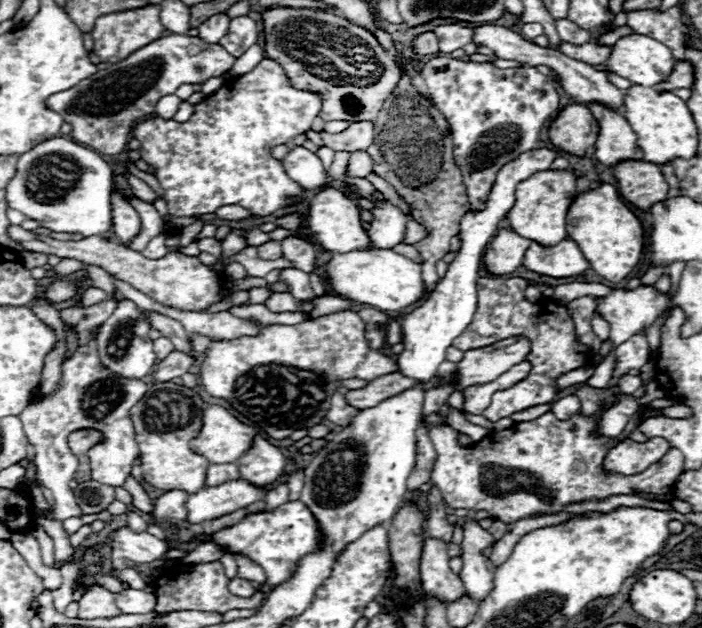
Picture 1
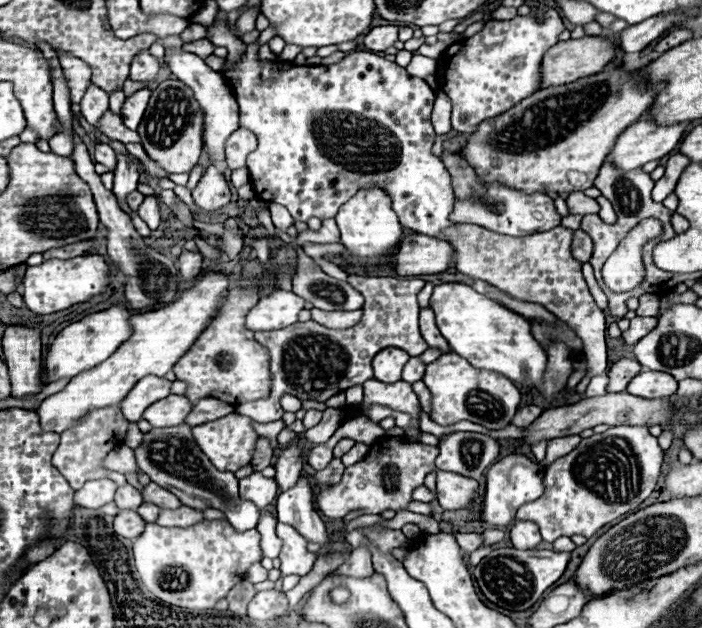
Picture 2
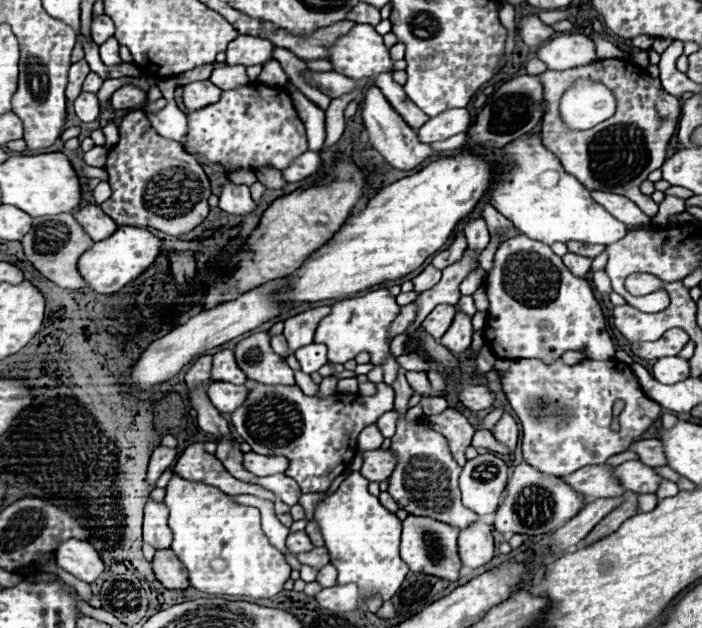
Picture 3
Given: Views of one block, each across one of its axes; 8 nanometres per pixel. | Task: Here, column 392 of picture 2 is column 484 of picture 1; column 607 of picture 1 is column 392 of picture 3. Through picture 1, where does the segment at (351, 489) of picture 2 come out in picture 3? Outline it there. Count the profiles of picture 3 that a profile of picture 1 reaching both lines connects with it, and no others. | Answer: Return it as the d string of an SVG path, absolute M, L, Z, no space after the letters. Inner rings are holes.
M400 368L396 384L392 386L396 392L394 410L400 416L398 416L396 434L392 436L392 446L390 446L390 452L398 460L396 460L394 472L388 478L388 484L390 484L388 494L398 502L398 506L402 506L406 512L410 512L414 516L430 516L434 520L442 520L442 522L458 526L462 530L462 528L466 528L466 524L472 524L474 520L478 520L478 514L466 510L460 502L458 476L460 476L462 466L458 466L454 462L448 442L440 432L434 432L426 424L422 424L422 420L412 420L412 422L406 420L406 412L410 408L408 400L412 398L414 390L408 386L404 374L406 374L406 370Z

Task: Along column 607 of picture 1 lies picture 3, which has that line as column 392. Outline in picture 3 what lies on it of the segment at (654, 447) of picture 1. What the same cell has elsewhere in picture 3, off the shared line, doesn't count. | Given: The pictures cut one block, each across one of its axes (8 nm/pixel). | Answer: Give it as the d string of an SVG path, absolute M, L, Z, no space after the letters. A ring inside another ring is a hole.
M378 448L378 450L370 450L370 452L362 452L362 454L364 454L364 464L360 468L362 476L368 478L370 482L388 480L388 476L394 470L394 464L396 464L392 452Z

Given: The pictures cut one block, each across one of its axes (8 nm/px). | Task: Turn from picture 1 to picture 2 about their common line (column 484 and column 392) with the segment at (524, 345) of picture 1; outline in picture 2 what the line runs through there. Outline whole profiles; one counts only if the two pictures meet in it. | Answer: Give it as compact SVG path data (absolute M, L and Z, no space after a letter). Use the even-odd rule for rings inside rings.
M384 348L372 360L374 378L380 382L398 382L406 360L410 360L408 352L404 352L400 348Z

